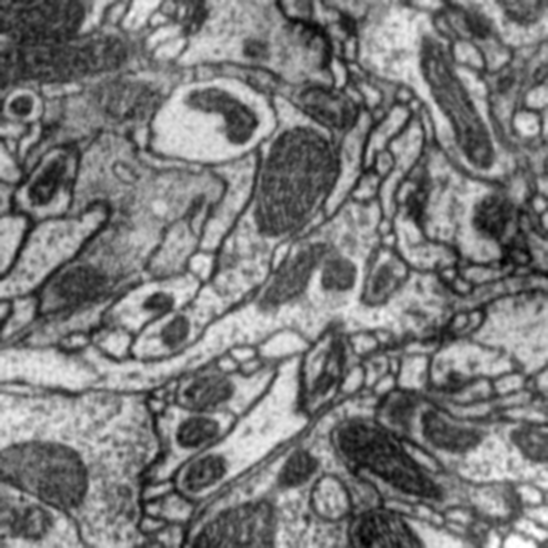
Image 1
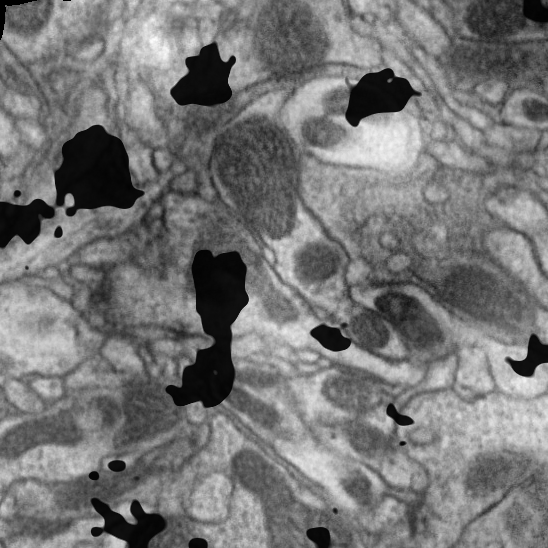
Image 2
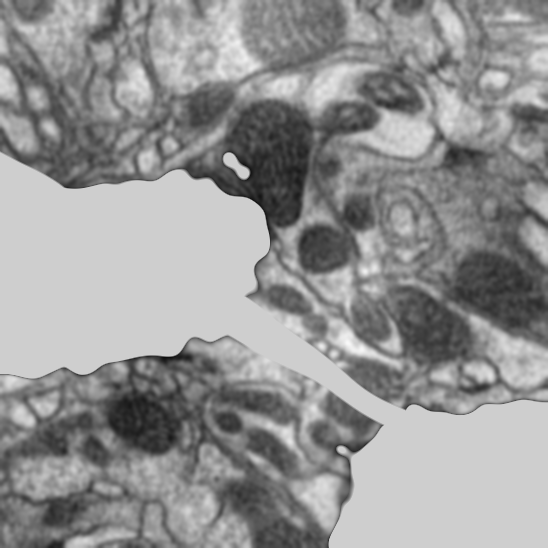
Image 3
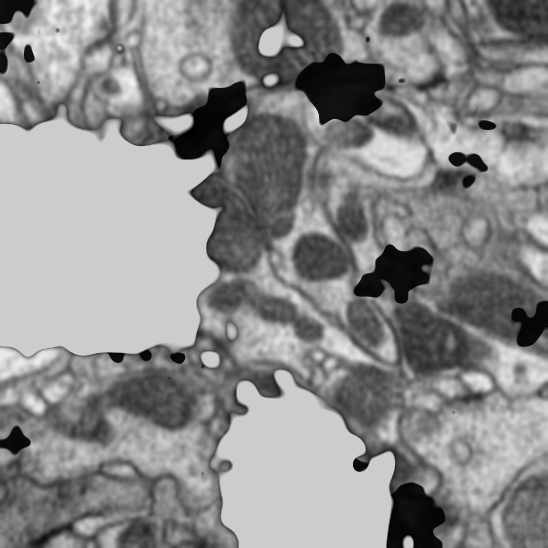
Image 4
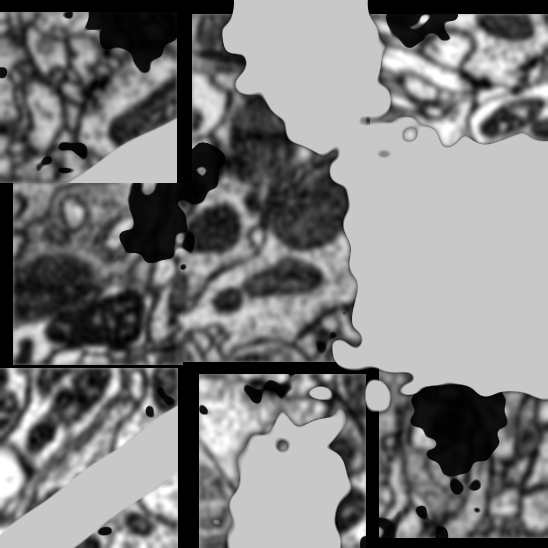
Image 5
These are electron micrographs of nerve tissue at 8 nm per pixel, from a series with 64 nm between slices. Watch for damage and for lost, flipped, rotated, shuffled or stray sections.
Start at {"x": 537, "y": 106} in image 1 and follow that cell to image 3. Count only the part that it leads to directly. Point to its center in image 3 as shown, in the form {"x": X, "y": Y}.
{"x": 37, "y": 101}

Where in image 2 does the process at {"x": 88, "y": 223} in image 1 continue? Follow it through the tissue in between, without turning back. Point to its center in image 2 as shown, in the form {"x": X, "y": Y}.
{"x": 514, "y": 252}

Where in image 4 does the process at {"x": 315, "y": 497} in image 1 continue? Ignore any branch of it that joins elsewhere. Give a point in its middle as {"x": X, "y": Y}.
{"x": 150, "y": 419}

